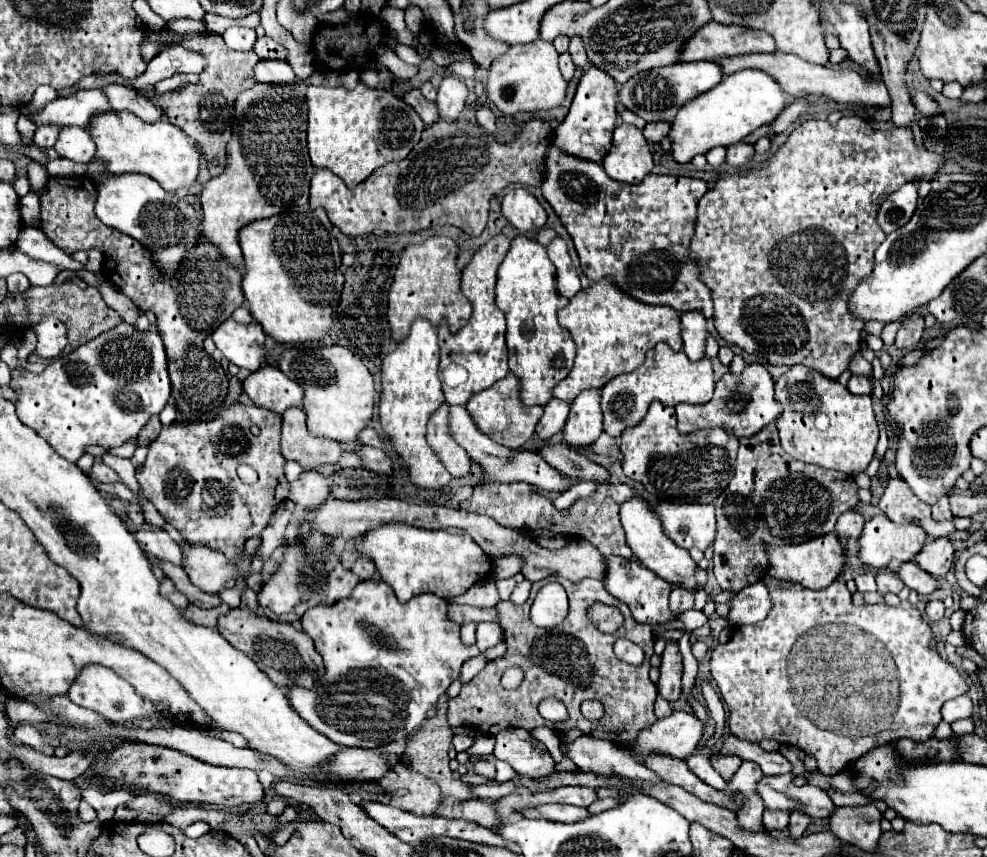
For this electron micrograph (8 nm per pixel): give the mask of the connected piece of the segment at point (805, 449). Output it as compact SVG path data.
M798 364L792 366L786 374L782 374L780 380L776 382L776 400L782 404L782 414L776 420L776 426L780 430L780 444L792 458L802 462L812 462L824 468L836 468L852 476L866 470L878 444L878 424L872 412L870 396L850 394L850 390L842 386L838 380Z

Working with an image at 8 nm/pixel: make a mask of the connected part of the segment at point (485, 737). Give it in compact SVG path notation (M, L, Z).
M478 733L474 744L467 750L471 756L485 756L493 754L495 737L490 734Z

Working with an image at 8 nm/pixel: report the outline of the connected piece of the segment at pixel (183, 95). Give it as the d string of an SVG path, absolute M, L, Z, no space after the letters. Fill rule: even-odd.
M182 34L178 44L182 48L190 48L204 56L206 66L200 74L200 80L196 84L186 84L176 90L156 94L156 88L136 88L142 96L146 96L154 106L158 106L164 116L178 128L182 128L192 140L198 142L206 156L208 172L212 176L220 176L226 168L226 144L232 138L232 122L234 120L234 102L236 96L256 84L254 78L254 66L258 64L256 54L250 52L236 52L230 50L222 36L218 34ZM184 38L184 40L182 40Z

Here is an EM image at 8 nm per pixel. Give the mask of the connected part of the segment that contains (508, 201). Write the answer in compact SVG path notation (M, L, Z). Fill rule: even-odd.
M514 188L502 198L502 214L522 232L538 232L548 220L542 204L526 188Z

